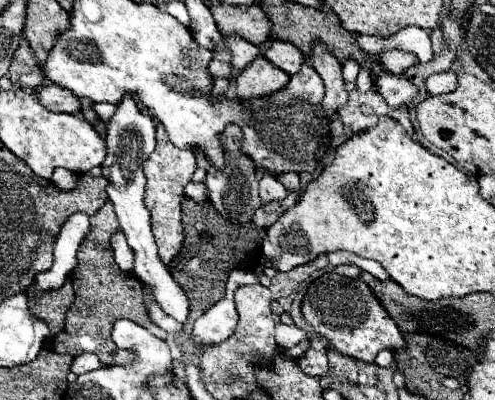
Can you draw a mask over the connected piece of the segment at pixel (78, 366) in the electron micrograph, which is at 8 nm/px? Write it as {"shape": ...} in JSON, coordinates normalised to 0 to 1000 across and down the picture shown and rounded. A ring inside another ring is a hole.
{"shape":[[[178,880],[154,890],[149,905],[145,905],[145,930],[158,935],[158,940],[174,935],[174,930],[186,930],[194,920],[202,920],[202,905],[198,905],[198,895],[190,895],[190,885],[178,885]]]}

